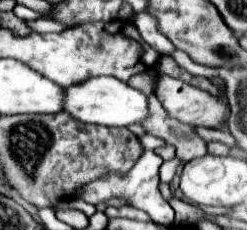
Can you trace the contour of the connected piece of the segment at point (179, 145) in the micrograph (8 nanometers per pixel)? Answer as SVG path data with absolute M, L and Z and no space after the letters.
M155 95L149 97L149 111L153 113L153 117L149 117L149 121L143 121L143 127L147 129L147 133L161 137L169 145L173 145L177 149L177 157L187 163L191 159L207 155L207 143L197 135L195 127L171 119Z

